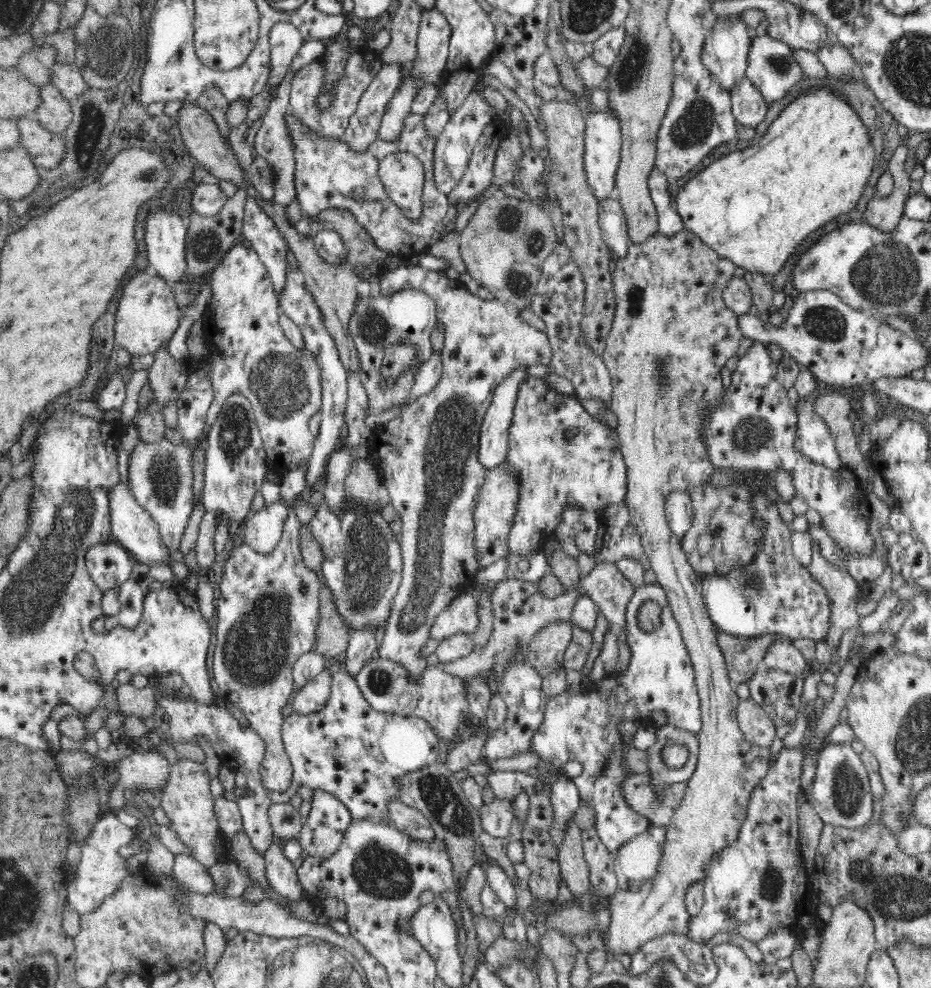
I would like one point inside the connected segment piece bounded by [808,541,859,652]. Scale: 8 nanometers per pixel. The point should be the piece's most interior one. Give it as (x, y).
(844, 593)

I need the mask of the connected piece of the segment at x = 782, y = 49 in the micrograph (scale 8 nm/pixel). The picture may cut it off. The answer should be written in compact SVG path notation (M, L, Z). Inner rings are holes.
M752 34L749 52L747 54L747 67L745 76L754 83L756 89L770 104L789 94L790 90L803 76L801 66L796 62L792 47L784 40L772 38L770 34L754 36Z

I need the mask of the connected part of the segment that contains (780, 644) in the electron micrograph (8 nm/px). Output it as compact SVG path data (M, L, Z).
M776 639L767 649L762 660L762 667L780 669L787 673L798 674L806 670L810 663L795 647L791 639Z

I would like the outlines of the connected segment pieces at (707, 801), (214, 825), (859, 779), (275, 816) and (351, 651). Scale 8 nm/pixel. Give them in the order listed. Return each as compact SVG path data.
M685 228L676 234L672 234L672 236L664 236L658 232L657 234L654 234L654 237L650 238L650 241L642 242L642 244L630 244L627 253L617 260L616 268L614 269L613 274L610 274L612 293L614 293L615 299L614 324L612 324L612 330L610 330L610 334L608 334L606 348L602 358L612 380L612 398L608 407L615 414L616 420L618 421L618 426L615 430L618 434L623 462L626 465L627 494L624 501L627 504L631 523L640 535L642 547L644 547L644 552L650 561L650 569L652 569L652 572L656 575L659 585L666 591L674 618L679 624L683 641L685 642L693 664L697 693L699 694L699 707L701 710L701 729L698 732L699 757L697 760L697 766L693 774L693 778L690 778L690 781L687 783L687 790L682 803L675 811L670 825L665 827L667 830L666 841L663 845L663 854L657 871L653 877L650 877L640 887L640 890L624 892L617 889L614 894L607 898L612 918L610 920L610 927L608 927L607 930L605 948L610 951L610 956L616 956L618 959L622 954L628 954L628 956L631 957L634 956L642 944L646 944L646 942L653 940L653 938L662 935L686 935L686 928L691 924L692 918L685 906L686 891L692 883L703 880L708 863L713 859L715 854L718 854L718 851L724 850L726 846L730 846L730 844L734 844L734 842L738 840L737 835L739 834L740 827L745 822L749 801L752 797L753 791L767 776L770 768L769 761L772 755L769 747L757 747L756 745L750 744L744 738L744 735L740 730L736 716L736 709L740 700L734 689L735 685L731 682L730 677L727 676L725 658L723 658L723 654L721 654L721 650L719 650L717 646L717 638L715 638L714 633L716 626L711 621L711 618L707 613L707 608L703 603L702 582L700 577L693 571L687 554L681 549L681 538L677 537L672 530L670 530L665 517L665 502L667 496L672 491L686 491L690 494L696 486L706 484L709 480L709 476L714 472L711 462L707 460L706 450L702 444L702 438L699 438L699 435L702 434L702 421L706 418L706 414L708 414L714 406L721 403L721 394L724 388L722 385L721 369L726 366L726 362L729 358L737 354L740 341L744 338L742 331L738 329L738 314L726 307L722 297L722 292L724 291L724 288L726 288L726 283L734 277L734 268L736 268L736 265L732 261L727 260L726 257L720 256L708 245L703 244L703 242L699 240L694 233L690 233Z
M178 758L170 768L168 780L163 783L165 787L158 812L170 820L170 829L190 848L190 856L210 868L220 862L216 855L216 844L223 842L223 836L214 813L215 799L210 791L210 776L203 764L190 758Z
M851 744L824 746L819 752L816 777L808 795L816 815L823 823L833 827L855 829L870 822L873 816L873 797L868 772Z
M290 803L271 805L268 812L273 837L281 843L298 838L301 834L304 818Z
M366 626L366 629L354 630L345 650L345 672L350 676L356 676L368 660L376 657L379 641L380 636L378 636L375 626Z

